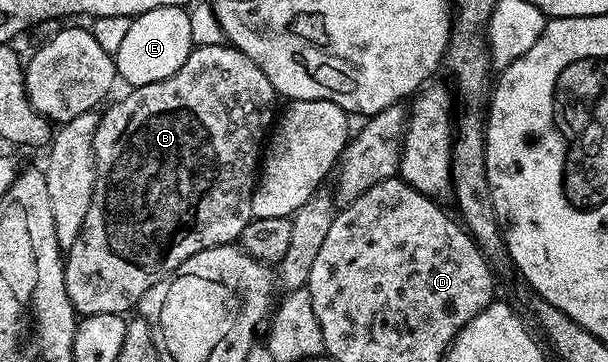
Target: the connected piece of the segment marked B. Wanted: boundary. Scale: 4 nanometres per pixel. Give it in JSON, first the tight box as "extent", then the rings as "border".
{"extent":[63,43,277,317],"border":[[[227,43],[195,45],[189,59],[185,59],[181,71],[169,75],[169,79],[164,81],[137,85],[127,92],[131,93],[125,94],[116,105],[108,104],[106,106],[107,114],[104,112],[99,118],[99,126],[93,135],[93,151],[95,152],[93,199],[89,203],[89,211],[85,211],[85,223],[77,239],[65,253],[63,267],[65,291],[73,303],[76,314],[83,317],[109,315],[110,313],[130,314],[138,306],[145,291],[149,291],[149,287],[159,285],[168,275],[174,274],[179,265],[185,263],[185,259],[206,249],[212,249],[218,245],[229,245],[240,240],[243,229],[252,220],[251,195],[255,191],[257,170],[261,165],[261,150],[264,148],[262,147],[263,129],[270,130],[273,118],[276,116],[277,94],[273,83],[269,83],[265,71],[261,71],[261,67],[257,67],[257,63],[249,59],[249,55],[245,55]]]}

